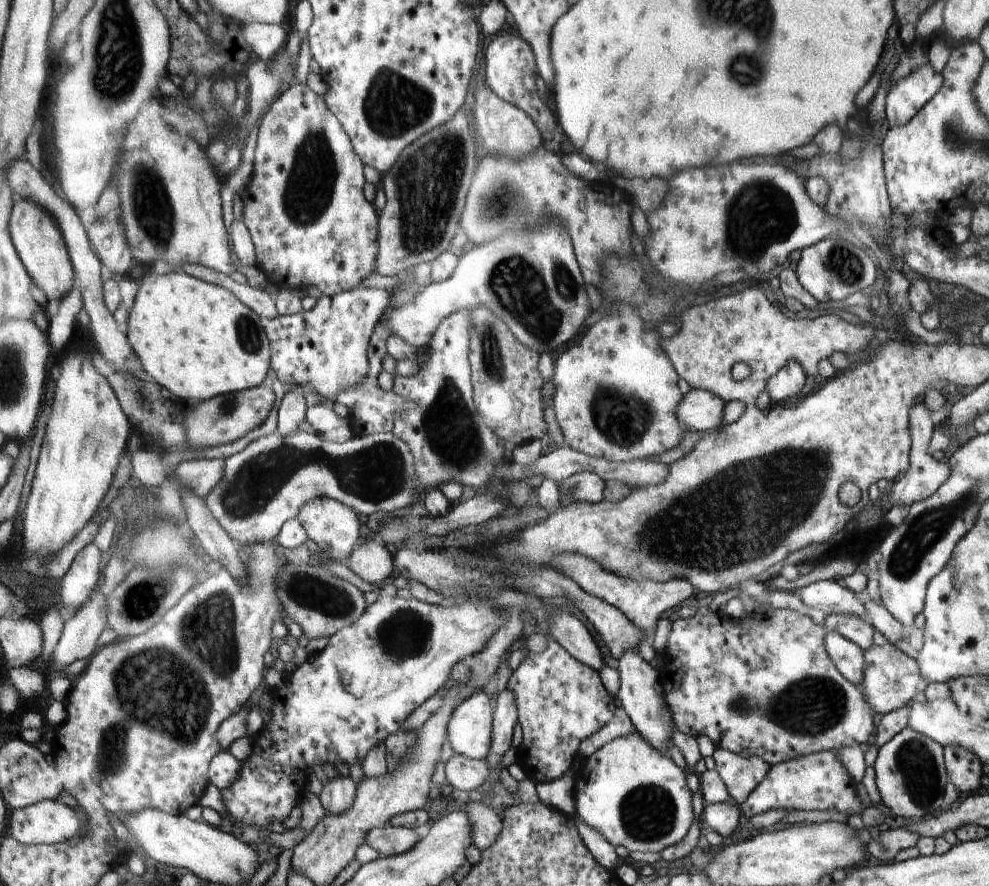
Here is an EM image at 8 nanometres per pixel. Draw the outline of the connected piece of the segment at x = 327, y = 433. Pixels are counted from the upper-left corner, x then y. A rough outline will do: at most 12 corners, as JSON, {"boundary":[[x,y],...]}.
{"boundary":[[332,405],[308,407],[314,434],[344,443],[358,433],[352,419],[338,418]]}

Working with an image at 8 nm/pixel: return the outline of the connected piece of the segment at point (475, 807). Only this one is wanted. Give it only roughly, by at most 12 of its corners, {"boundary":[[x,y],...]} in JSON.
{"boundary":[[470,799],[472,845],[492,846],[503,826],[498,810]]}

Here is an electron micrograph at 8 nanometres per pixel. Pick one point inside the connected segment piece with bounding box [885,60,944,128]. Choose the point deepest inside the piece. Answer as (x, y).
(904, 100)

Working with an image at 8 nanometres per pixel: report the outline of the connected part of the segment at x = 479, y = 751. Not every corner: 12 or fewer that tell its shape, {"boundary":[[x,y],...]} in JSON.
{"boundary":[[478,690],[448,722],[454,753],[491,753],[492,704]]}

